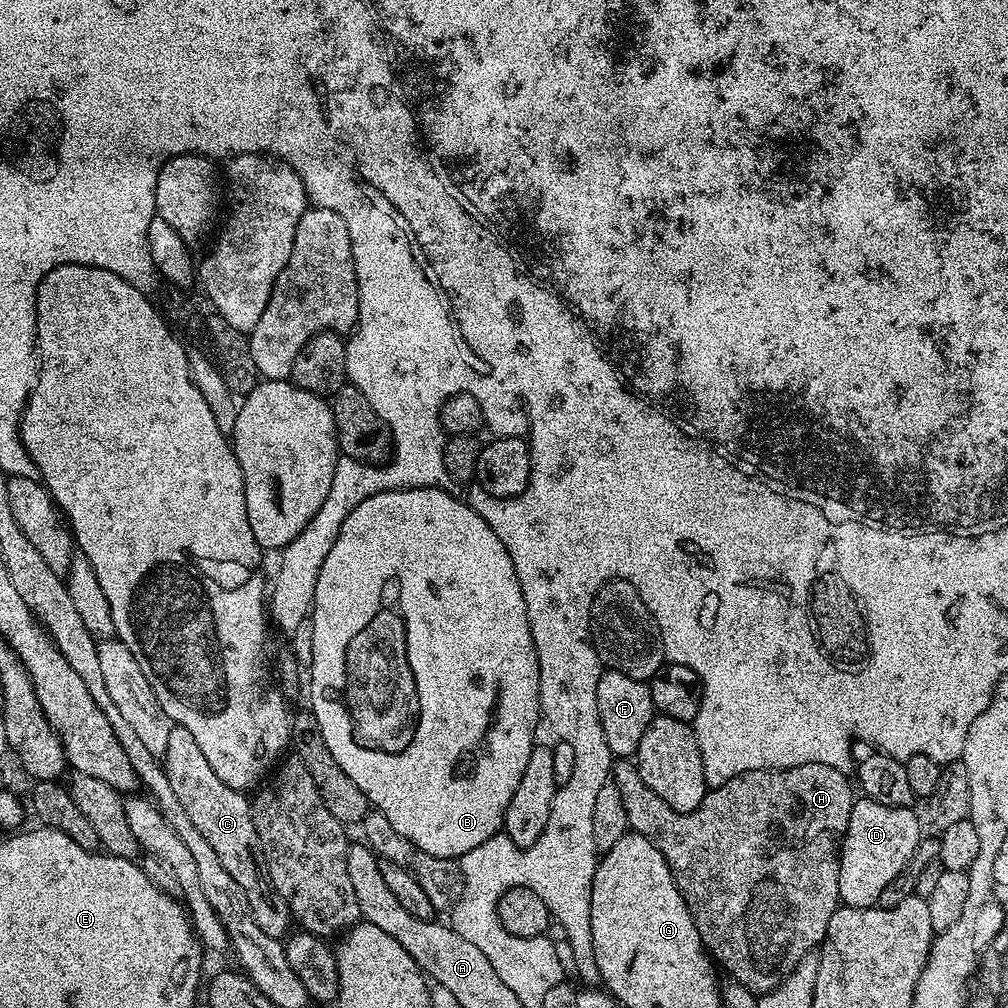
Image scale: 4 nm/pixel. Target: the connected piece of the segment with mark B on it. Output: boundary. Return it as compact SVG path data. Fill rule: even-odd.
M429 486L374 494L374 498L366 498L366 502L354 506L346 522L342 522L342 530L338 530L338 538L334 538L334 546L330 554L326 554L326 562L322 562L318 586L314 590L310 617L314 630L310 711L314 718L318 718L318 726L322 726L326 746L354 746L356 743L356 748L330 748L330 754L334 754L338 766L354 778L354 786L366 794L369 805L375 811L386 814L394 830L411 842L415 851L455 861L474 850L474 846L482 846L486 838L497 835L503 829L506 806L510 806L510 798L514 798L514 790L518 790L518 782L526 770L526 762L534 747L532 739L536 736L536 723L542 720L542 709L540 663L514 562L510 562L510 554L506 554L506 546L502 546L502 538L490 530L488 523L472 509L471 503L464 501L463 504L458 497L444 490L440 486ZM406 604L418 604L420 610L420 680L416 680L416 668L412 668L412 652L416 652L416 648L408 648ZM416 722L421 722L420 740L418 746L413 746L412 740L416 740L416 736L410 734L412 730L418 730Z

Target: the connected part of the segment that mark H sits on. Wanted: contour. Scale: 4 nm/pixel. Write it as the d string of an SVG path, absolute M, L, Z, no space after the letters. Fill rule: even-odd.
M620 758L613 763L610 780L611 783L618 786L618 794L622 794L629 829L635 835L649 840L660 851L662 858L666 858L666 866L670 866L670 874L694 918L694 926L698 926L698 934L708 950L708 955L723 971L725 968L732 975L729 977L735 983L746 986L746 990L757 994L773 992L803 960L809 959L823 944L826 938L826 926L830 926L830 918L836 913L836 909L841 907L840 891L838 890L840 841L846 834L846 826L850 822L850 810L854 803L854 795L852 796L854 784L845 773L834 770L834 766L822 766L821 764L803 764L779 770L774 768L750 770L746 774L738 774L734 778L730 778L730 782L708 791L693 812L679 812L666 806L666 802L662 802L662 798L658 798L658 794L654 794L654 790L650 790L650 786L646 786L646 782L642 782L635 763L629 762L627 759Z

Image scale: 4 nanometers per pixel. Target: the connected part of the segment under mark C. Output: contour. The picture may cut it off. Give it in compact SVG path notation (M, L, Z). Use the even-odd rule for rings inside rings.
M174 726L170 730L170 742L166 746L162 763L166 778L170 778L174 795L182 801L190 822L194 822L206 842L210 842L210 847L214 854L218 854L218 859L222 861L230 878L234 878L234 882L242 886L250 901L250 914L254 914L254 922L258 922L258 926L266 934L270 934L270 938L283 941L294 924L292 911L268 877L262 846L258 842L258 830L254 830L249 797L244 792L226 786L226 782L222 782L222 778L218 778L218 774L210 770L206 754L202 754L198 742L194 742L194 734L190 734L190 730L185 728Z

